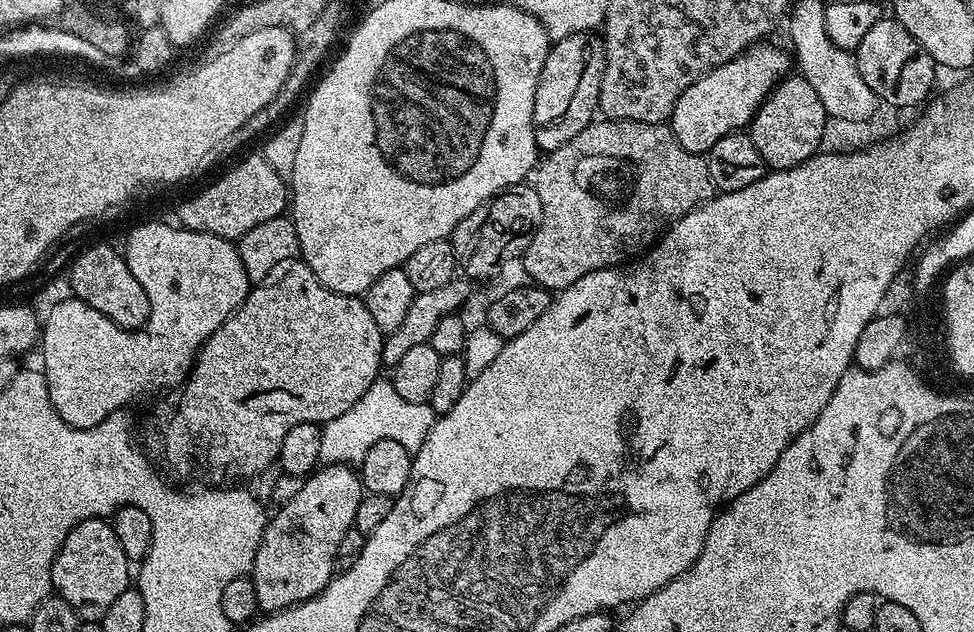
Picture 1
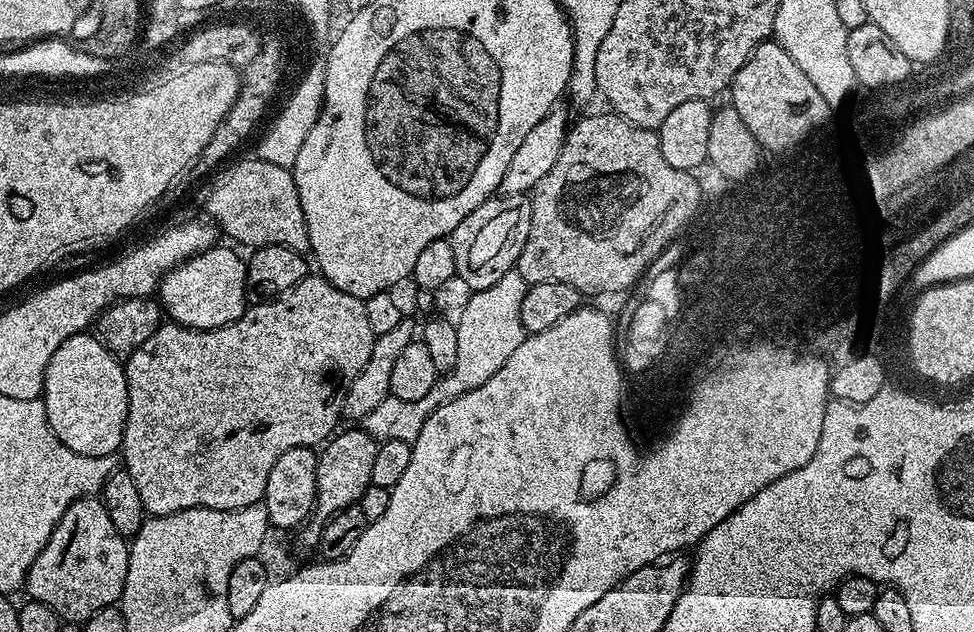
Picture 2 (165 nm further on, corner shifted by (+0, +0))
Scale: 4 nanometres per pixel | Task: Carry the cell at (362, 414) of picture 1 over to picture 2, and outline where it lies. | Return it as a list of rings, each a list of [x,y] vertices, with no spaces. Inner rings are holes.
[[[513,270],[502,274],[494,286],[486,286],[486,290],[473,292],[466,310],[463,311],[462,320],[454,324],[458,330],[458,362],[454,362],[454,370],[443,373],[430,390],[430,394],[418,398],[418,402],[401,402],[395,396],[389,396],[370,414],[366,414],[362,421],[364,431],[369,432],[378,442],[385,440],[397,440],[412,444],[422,434],[422,426],[426,426],[426,418],[438,410],[446,402],[482,386],[518,350],[518,346],[524,341],[525,331],[522,326],[520,311],[522,310],[522,298],[526,294],[528,284]]]

